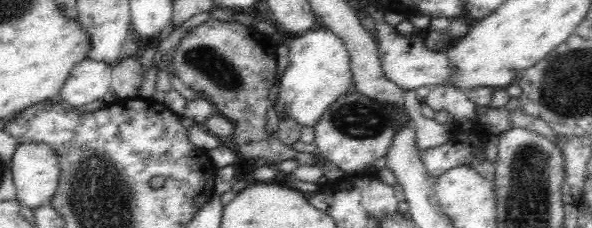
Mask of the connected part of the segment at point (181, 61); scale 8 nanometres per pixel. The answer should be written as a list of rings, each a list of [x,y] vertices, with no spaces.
[[[207,19],[202,24],[193,27],[184,34],[179,45],[172,50],[173,76],[180,79],[186,86],[199,92],[209,100],[216,114],[229,117],[233,122],[233,136],[235,146],[239,148],[242,156],[248,160],[260,160],[262,163],[277,165],[288,158],[299,159],[300,154],[277,137],[277,133],[267,133],[266,115],[272,105],[273,93],[279,82],[279,74],[282,67],[282,55],[279,44],[268,34],[258,33],[253,26],[243,25],[237,21],[222,21],[219,19]]]

